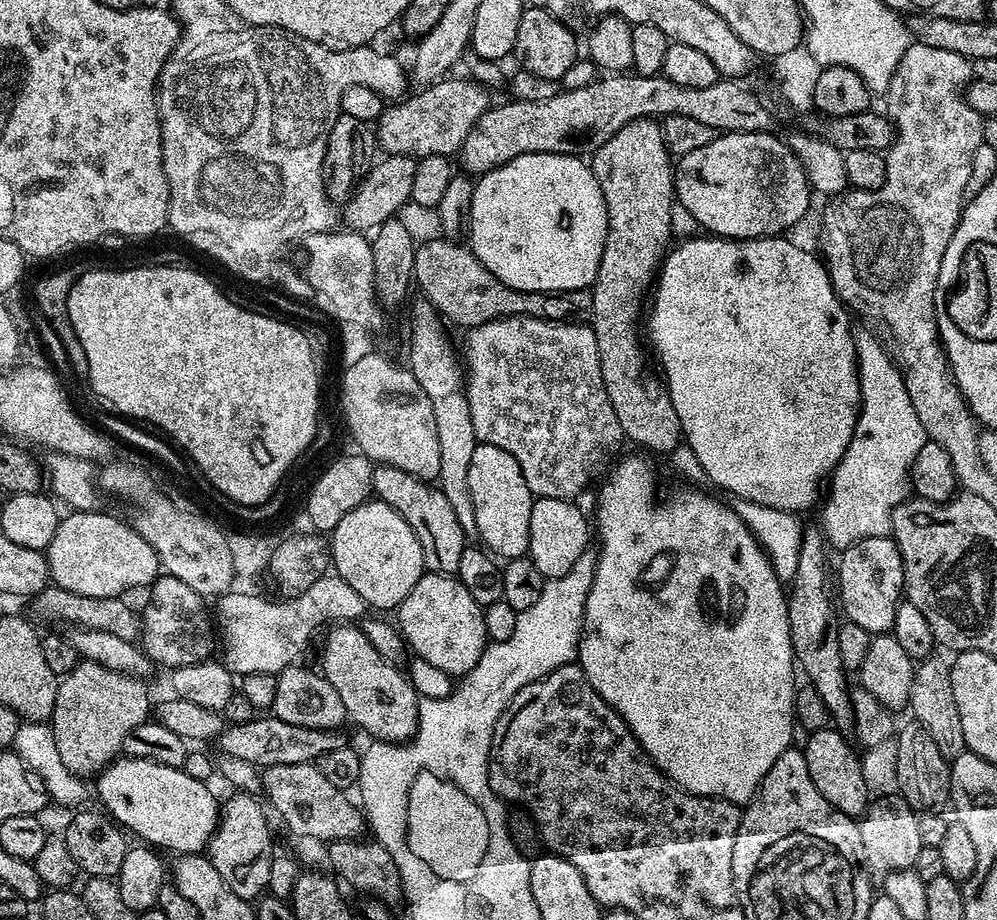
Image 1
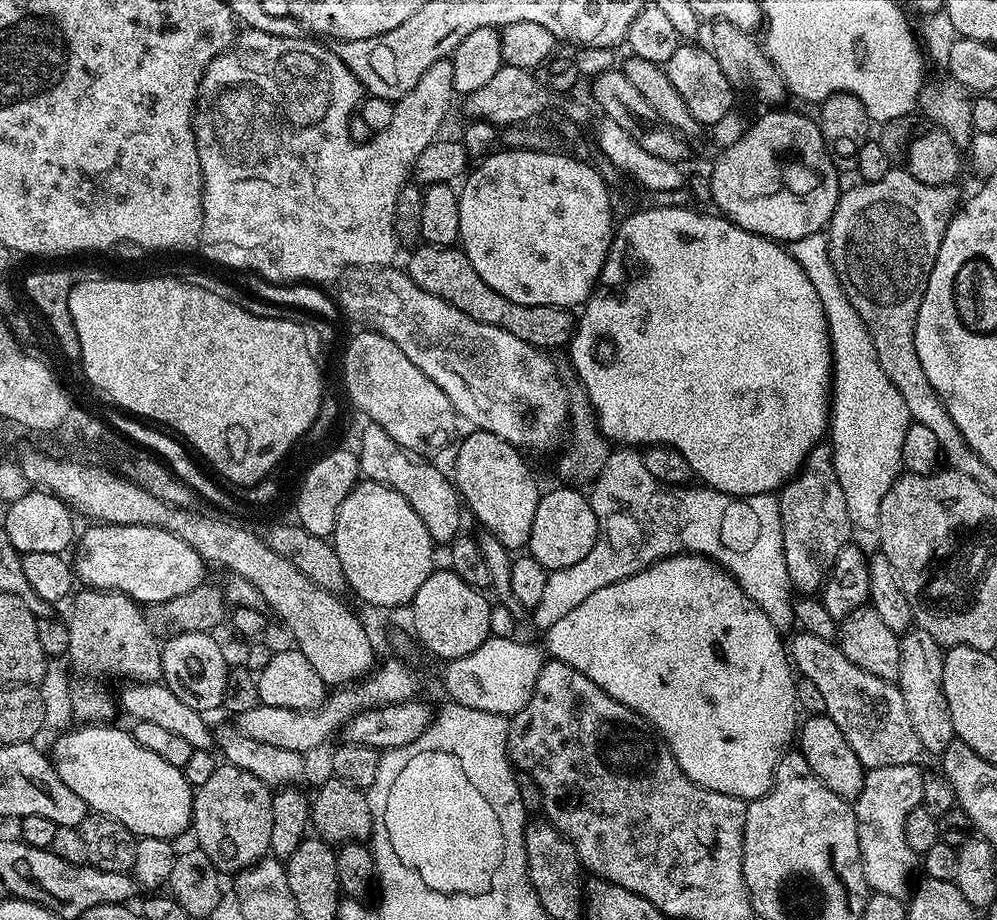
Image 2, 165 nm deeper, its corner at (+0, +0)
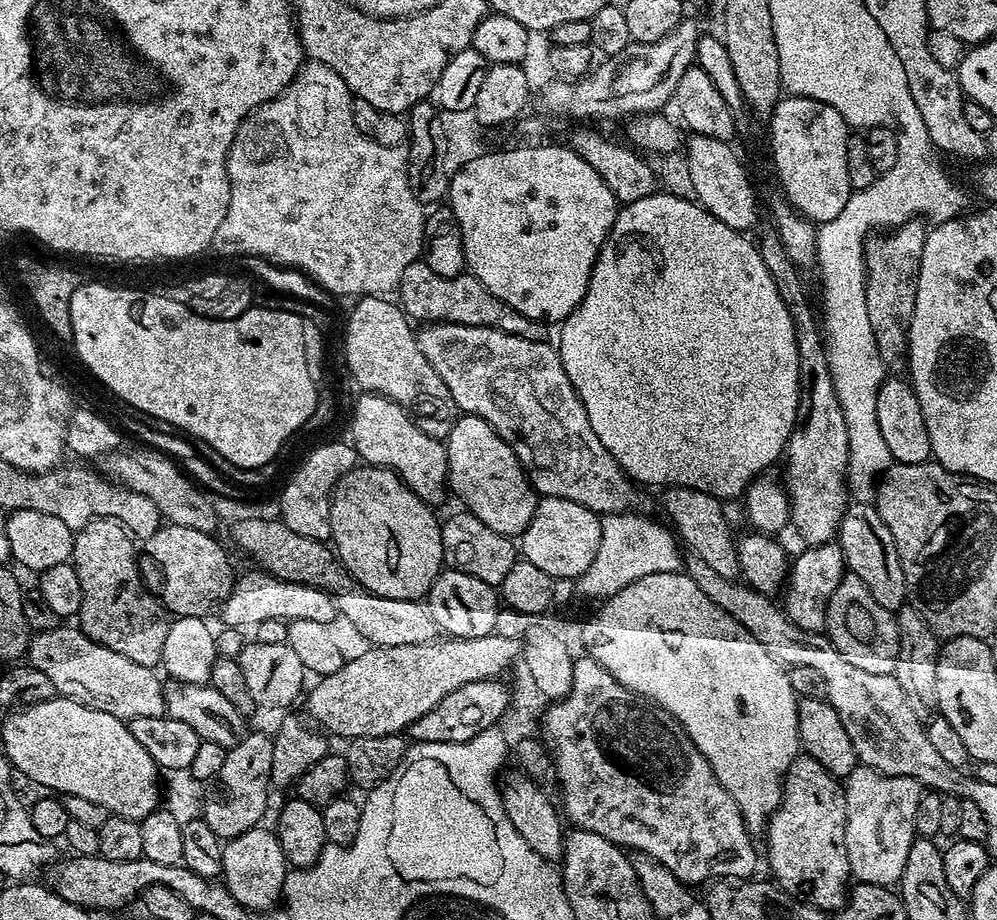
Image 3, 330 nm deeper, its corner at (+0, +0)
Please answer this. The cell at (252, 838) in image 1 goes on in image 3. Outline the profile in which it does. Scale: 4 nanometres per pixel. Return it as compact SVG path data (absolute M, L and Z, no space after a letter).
M251 732L238 742L238 746L228 749L226 762L222 770L218 770L215 781L204 798L202 818L222 842L230 841L238 834L257 827L268 808L268 788L273 787L272 736L264 732Z

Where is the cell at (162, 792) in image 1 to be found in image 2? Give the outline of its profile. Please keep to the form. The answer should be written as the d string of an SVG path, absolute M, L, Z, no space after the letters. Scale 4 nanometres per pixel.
M86 724L83 726L72 726L59 733L50 749L50 759L52 765L58 770L58 778L62 778L62 782L66 782L66 786L70 786L70 790L74 790L74 794L78 794L78 798L82 798L82 802L86 802L93 813L101 816L109 816L118 822L122 822L122 826L126 826L126 830L130 830L133 836L137 838L145 836L146 838L162 838L163 840L172 841L176 836L189 831L192 823L192 798L194 789L191 784L186 782L184 769L178 766L170 766L170 762L166 762L164 759L158 758L158 754L146 750L146 746L138 746L138 742L133 738L131 731L124 729L123 732L120 728L112 727L116 726L109 726L108 724Z

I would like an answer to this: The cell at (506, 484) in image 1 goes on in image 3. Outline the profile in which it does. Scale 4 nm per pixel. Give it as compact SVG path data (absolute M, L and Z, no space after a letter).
M467 414L457 415L454 426L446 441L448 450L448 482L453 493L460 495L465 509L473 512L490 530L498 530L498 534L518 538L530 526L530 518L534 518L538 493L528 482L528 474L520 464L519 455L509 441L496 432L482 418Z

